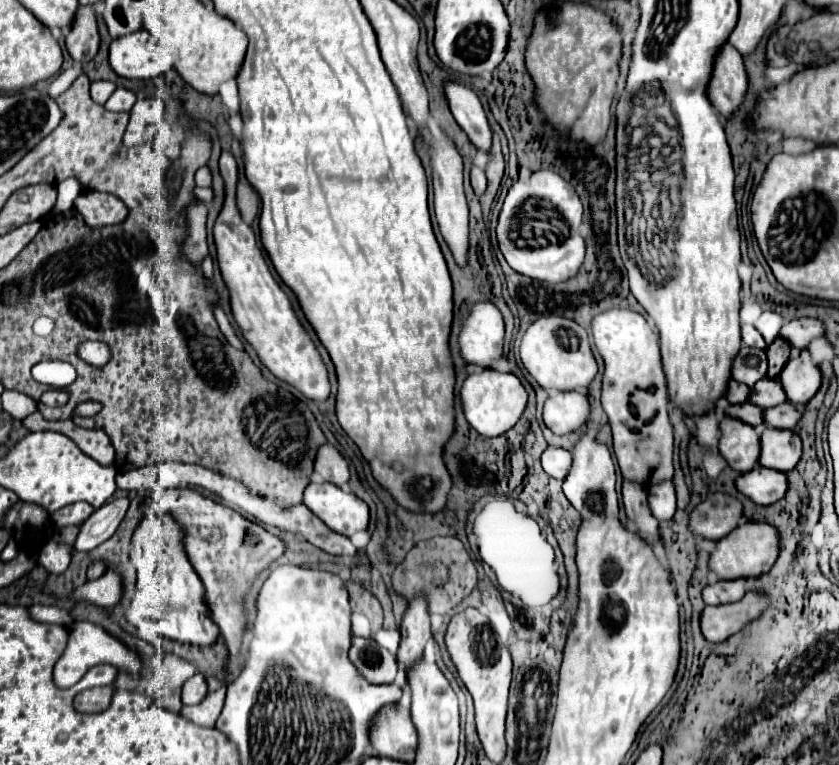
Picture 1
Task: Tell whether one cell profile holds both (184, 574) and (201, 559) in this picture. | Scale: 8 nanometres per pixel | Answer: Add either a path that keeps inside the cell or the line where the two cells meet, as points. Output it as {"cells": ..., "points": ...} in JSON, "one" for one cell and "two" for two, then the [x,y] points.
{"cells":"two","points":[[170,515],[170,517],[174,518],[174,521],[182,525],[183,544],[185,545],[187,556],[205,587],[205,602],[214,620]]}

